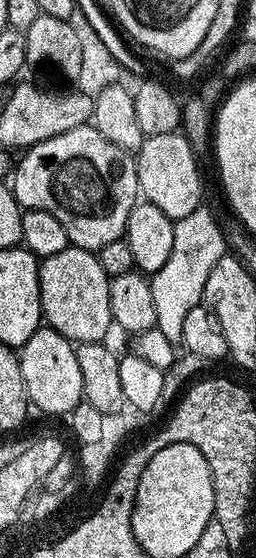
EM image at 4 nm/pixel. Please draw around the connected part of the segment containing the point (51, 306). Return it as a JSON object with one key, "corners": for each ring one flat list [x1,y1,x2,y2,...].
{"corners":[[69,244,65,250,40,262,40,312,43,321,73,344,82,342,104,342,108,329,113,329,110,312,109,277,102,272,99,257,93,251,83,250]]}

